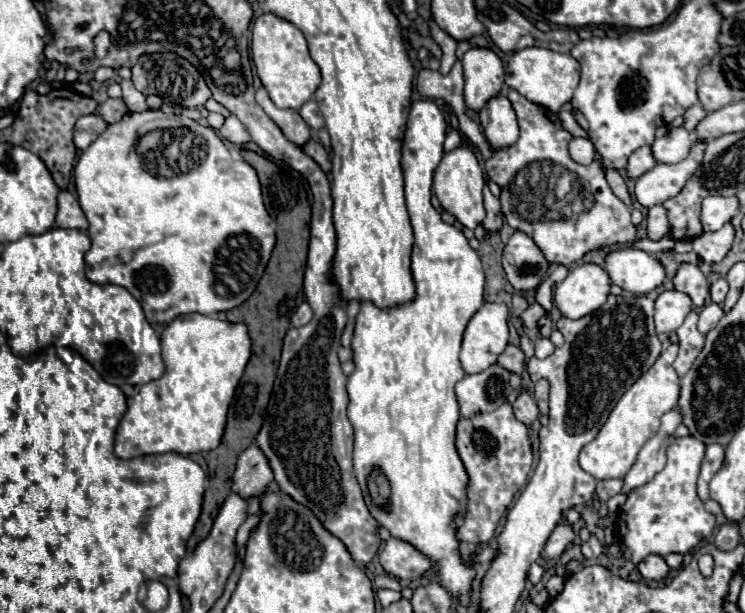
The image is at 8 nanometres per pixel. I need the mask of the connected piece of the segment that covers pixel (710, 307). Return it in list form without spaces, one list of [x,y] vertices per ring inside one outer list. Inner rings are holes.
[[[714,302],[706,304],[706,306],[700,310],[698,330],[700,330],[702,334],[706,334],[708,330],[712,330],[712,326],[716,326],[716,322],[718,322],[722,316],[724,316],[724,312],[722,312],[720,304],[714,304]]]

